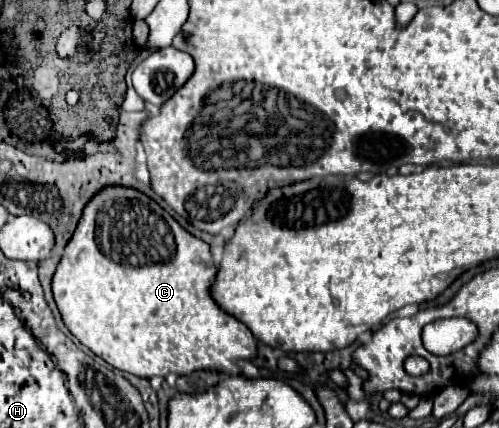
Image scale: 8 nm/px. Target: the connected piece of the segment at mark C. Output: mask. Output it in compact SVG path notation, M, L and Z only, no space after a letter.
M114 186L112 190L104 190L104 194L98 194L98 198L92 198L92 202L88 202L88 206L84 208L84 218L80 218L80 226L76 228L76 232L74 232L72 240L68 242L68 246L64 248L64 258L60 260L60 266L56 268L56 274L54 274L54 280L52 280L52 292L54 292L58 310L64 318L64 322L66 322L68 330L86 348L90 348L96 356L100 356L102 360L106 360L110 366L114 366L118 370L130 372L138 378L152 378L152 376L166 378L170 372L178 374L178 376L188 376L196 370L212 370L212 372L230 374L230 376L244 376L238 362L256 358L258 348L256 348L254 336L250 334L246 324L242 324L240 320L236 320L230 314L222 312L214 304L214 300L210 298L210 282L212 282L214 274L216 274L216 264L212 262L210 246L206 242L202 242L200 238L188 234L168 212L164 212L154 200L150 200L142 192L132 190L132 188Z

